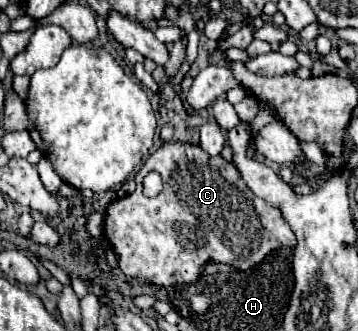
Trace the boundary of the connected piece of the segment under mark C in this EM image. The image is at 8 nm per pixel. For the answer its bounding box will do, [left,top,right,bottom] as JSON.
[104,143,296,287]

